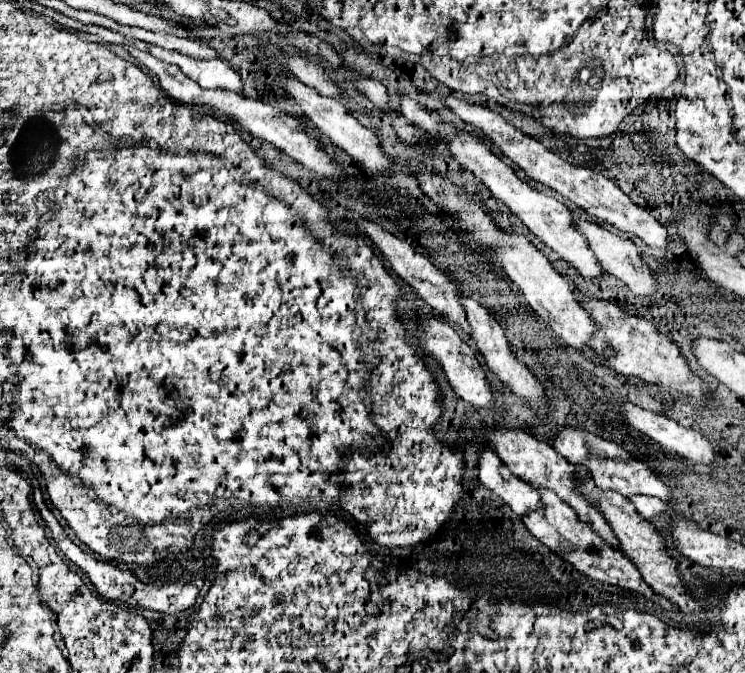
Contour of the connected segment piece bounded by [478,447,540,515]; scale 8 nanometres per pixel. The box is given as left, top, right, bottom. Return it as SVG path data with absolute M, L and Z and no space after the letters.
M484 447L478 453L480 483L504 499L516 515L524 515L528 509L540 507L540 495L520 477L514 477L510 469L500 461L494 449Z

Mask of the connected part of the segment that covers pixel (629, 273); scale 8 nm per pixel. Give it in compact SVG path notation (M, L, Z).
M574 217L572 223L574 223L576 231L586 237L588 247L592 249L592 253L596 255L596 259L598 259L598 263L600 263L600 267L604 271L608 271L610 275L614 275L622 283L626 283L634 295L650 295L654 291L654 279L650 275L650 269L644 265L634 241L630 241L630 239L626 239L622 235L616 235L616 233L608 231L606 227L598 225L598 223L592 223L592 221L584 219L584 217Z

